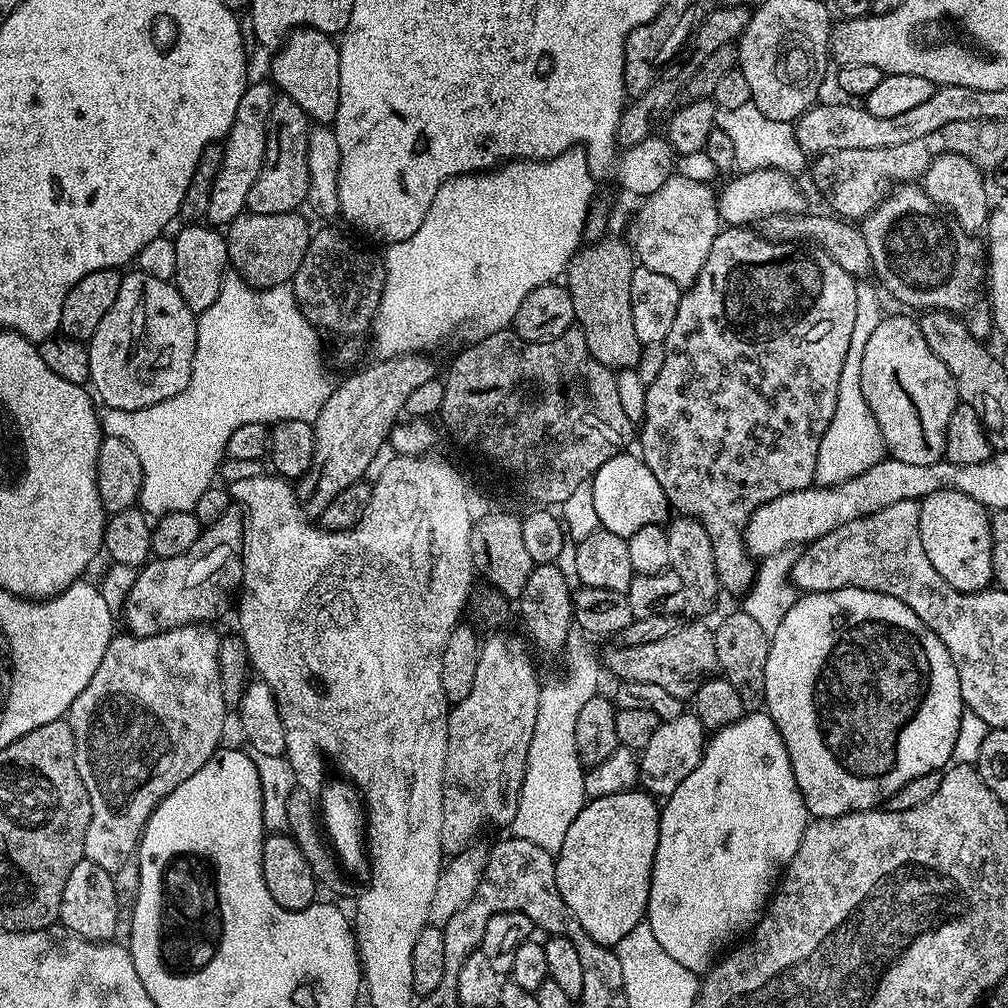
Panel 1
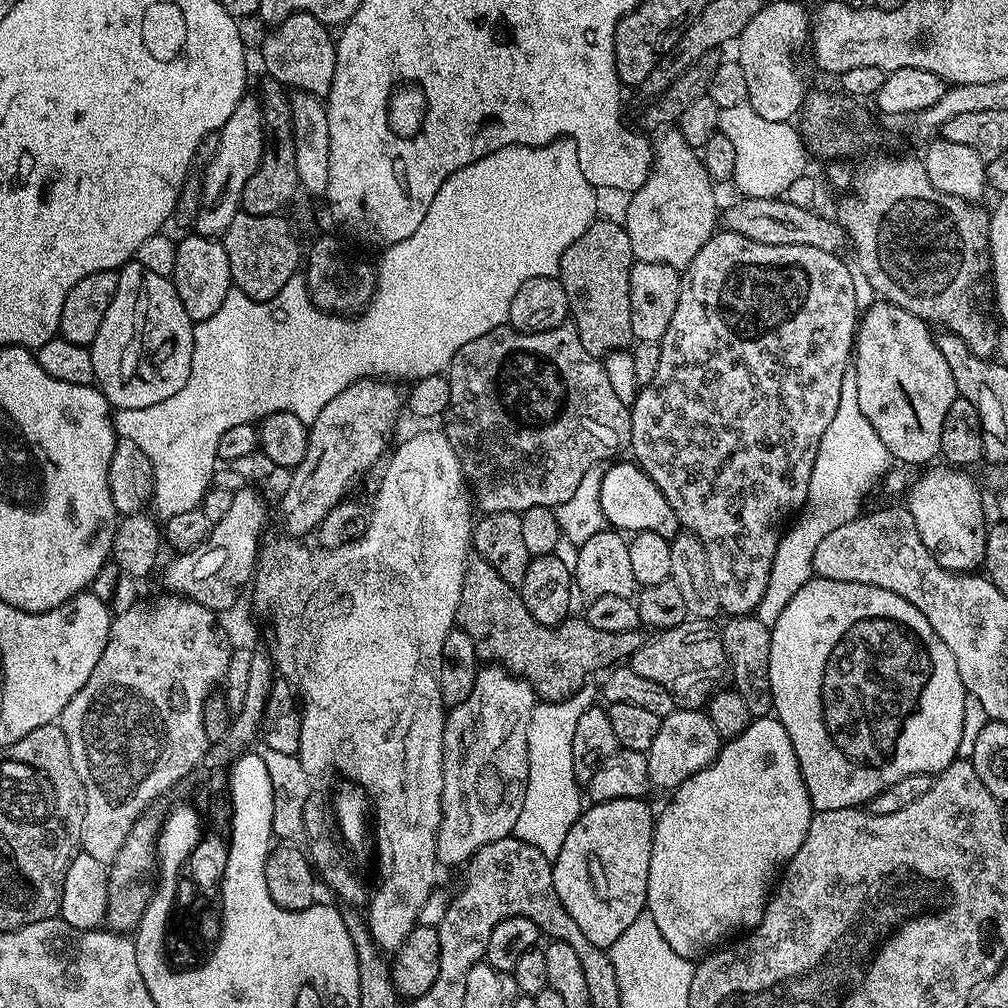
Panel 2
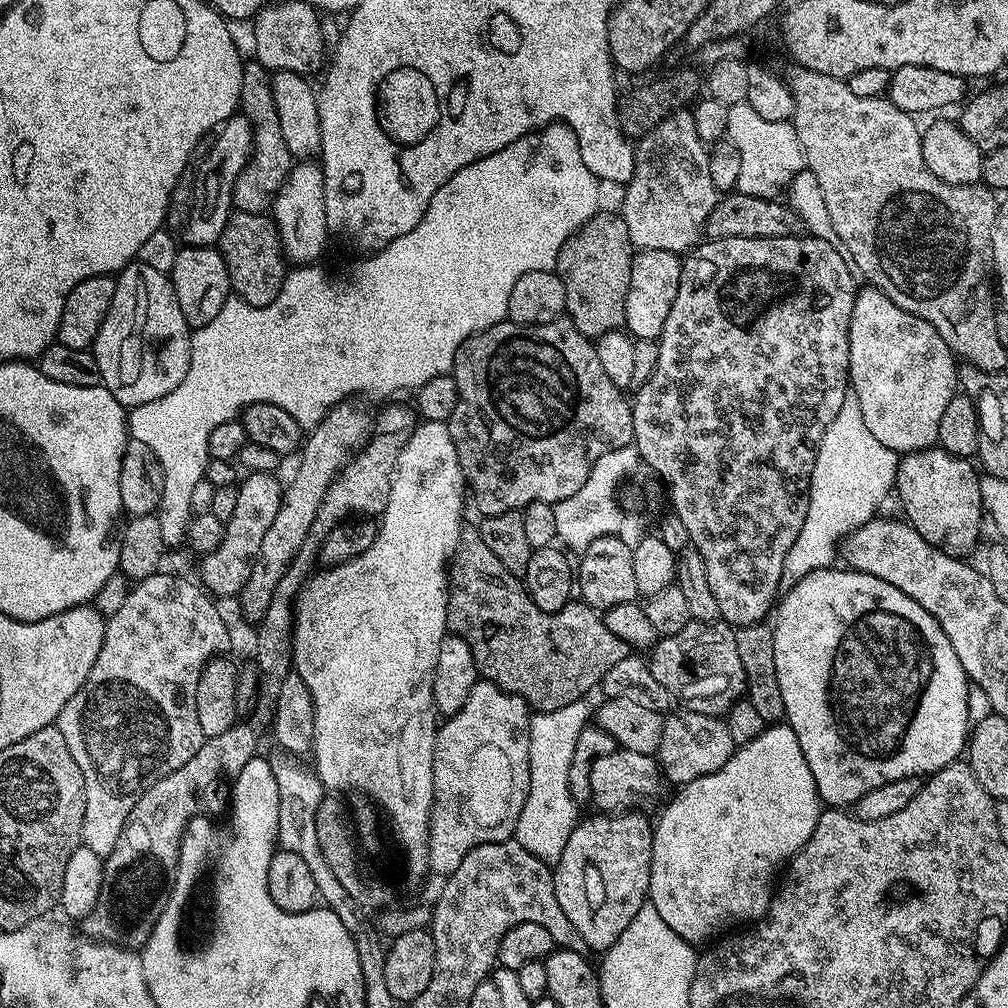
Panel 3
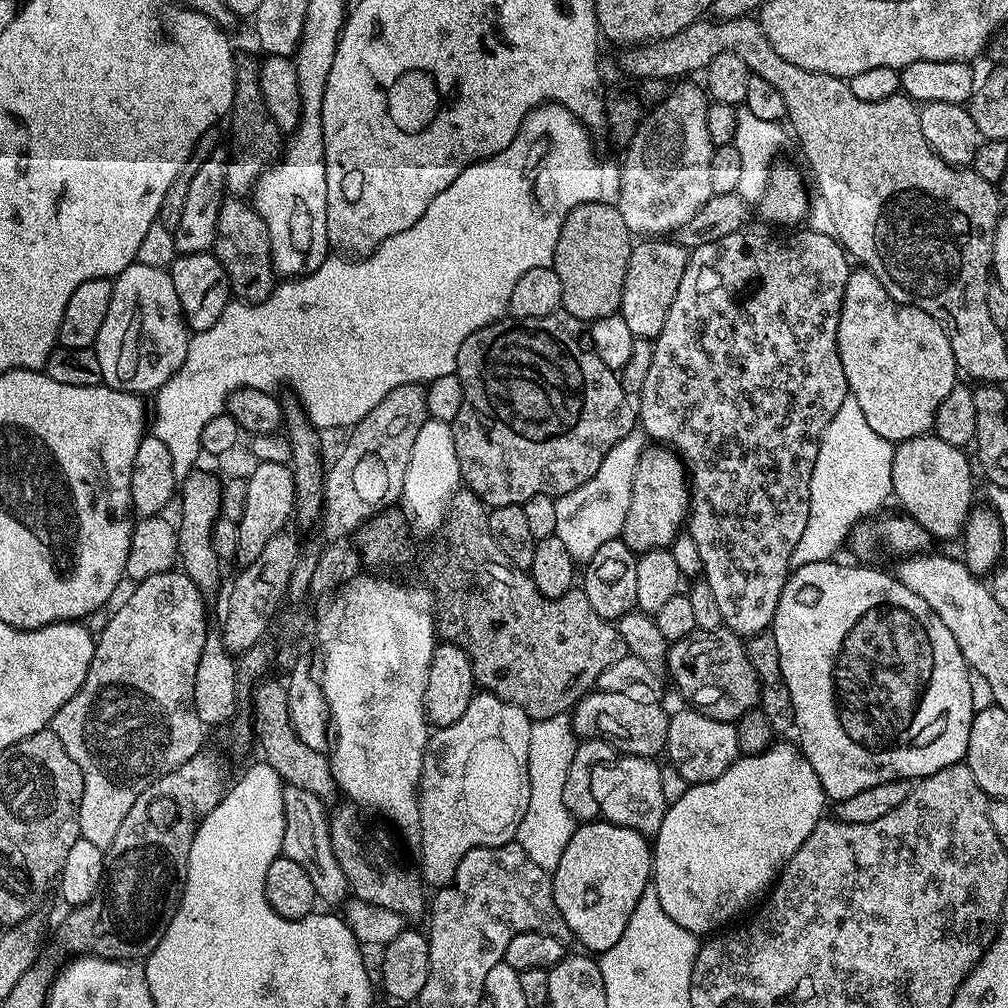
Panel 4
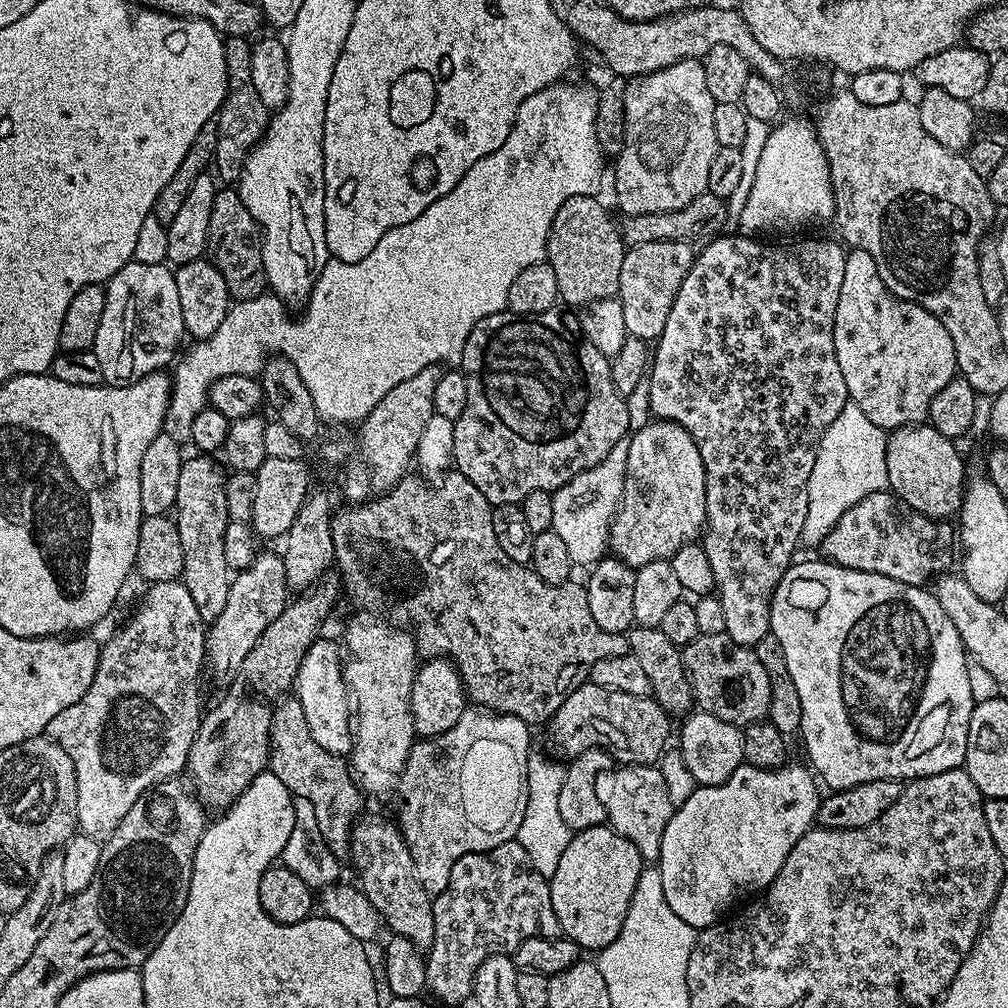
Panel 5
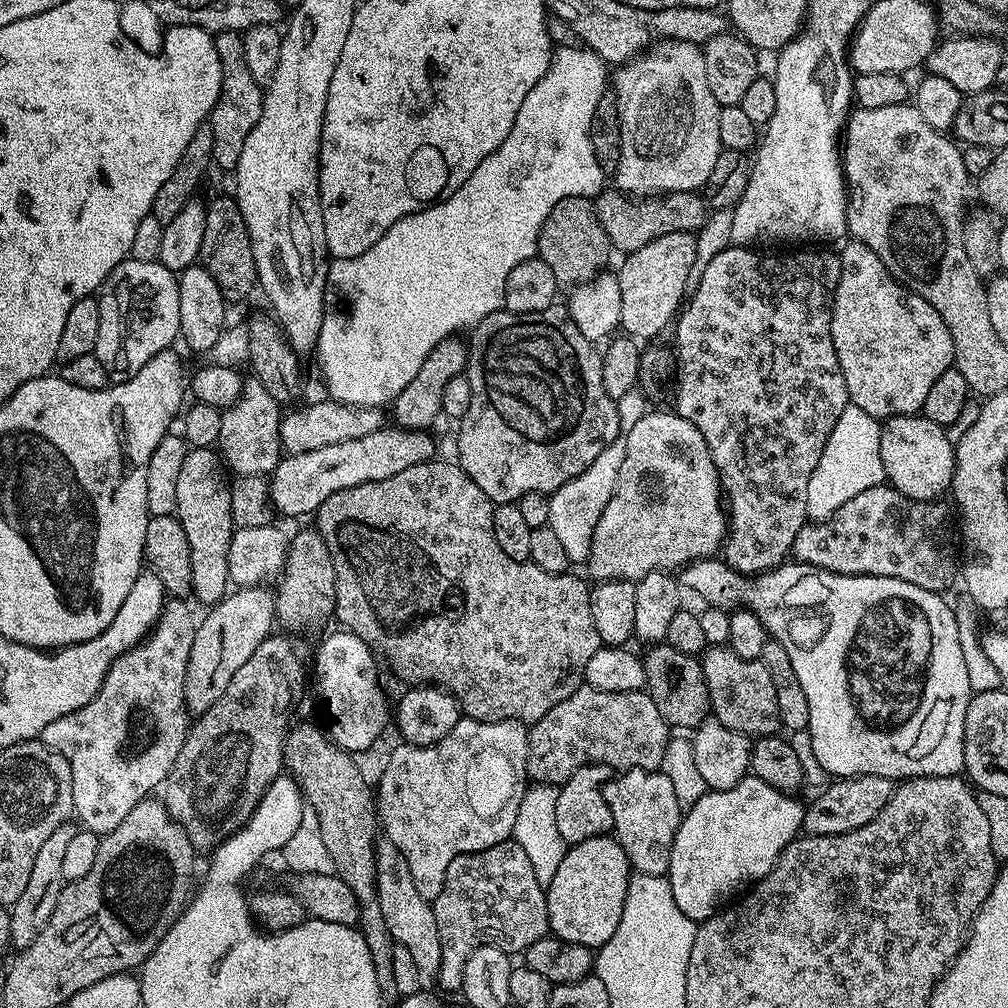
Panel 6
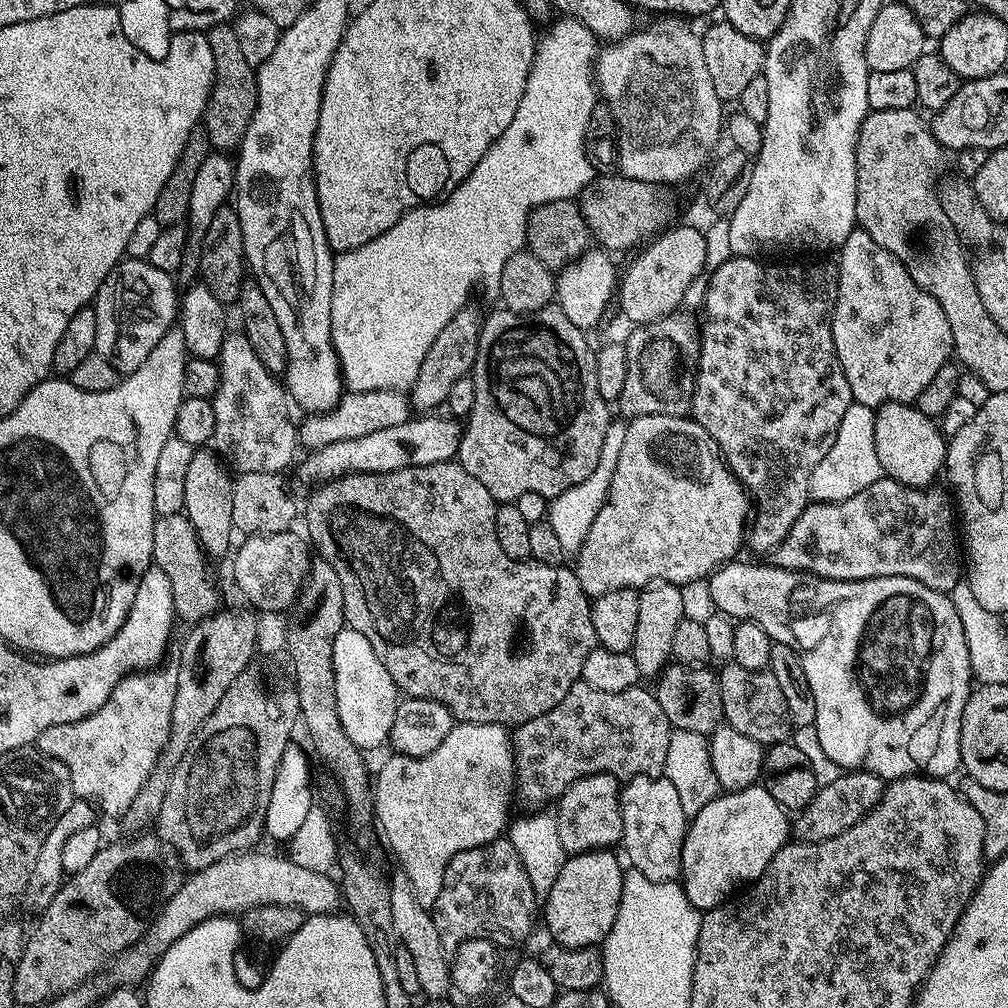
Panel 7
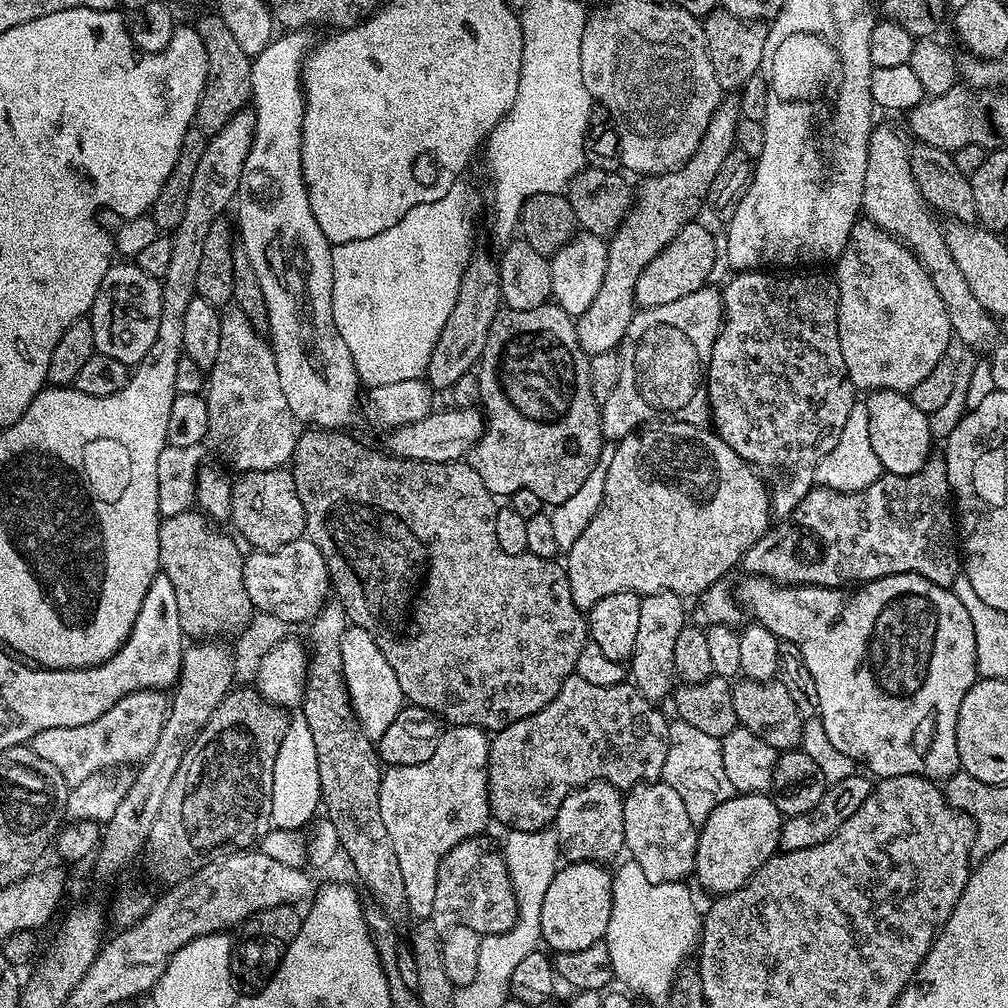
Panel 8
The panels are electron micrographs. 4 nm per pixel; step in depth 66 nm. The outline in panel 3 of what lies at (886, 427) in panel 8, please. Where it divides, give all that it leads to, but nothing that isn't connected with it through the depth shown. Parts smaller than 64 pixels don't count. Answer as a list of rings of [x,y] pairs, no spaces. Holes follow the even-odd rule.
[[[939,446],[901,455],[896,465],[894,492],[900,495],[903,519],[938,550],[957,558],[967,557],[967,552],[980,540],[980,519],[983,521],[986,516],[980,497],[980,477],[971,459],[950,454]]]

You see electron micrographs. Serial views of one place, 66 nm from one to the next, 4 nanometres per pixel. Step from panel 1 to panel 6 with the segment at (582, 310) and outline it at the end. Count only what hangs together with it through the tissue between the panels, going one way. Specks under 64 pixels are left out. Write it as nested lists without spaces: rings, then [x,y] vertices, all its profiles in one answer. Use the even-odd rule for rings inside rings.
[[[586,196],[562,198],[562,202],[558,202],[554,210],[550,210],[538,234],[536,251],[539,260],[546,262],[546,266],[554,270],[557,285],[575,286],[596,279],[609,267],[610,245],[602,222],[598,222],[595,203]]]

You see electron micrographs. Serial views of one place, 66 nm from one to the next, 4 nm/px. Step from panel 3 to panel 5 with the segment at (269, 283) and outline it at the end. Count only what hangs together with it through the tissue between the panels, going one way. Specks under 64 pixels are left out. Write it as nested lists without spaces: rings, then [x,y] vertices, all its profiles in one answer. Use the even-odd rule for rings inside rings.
[[[232,186],[221,187],[214,198],[214,210],[210,210],[208,252],[212,265],[218,274],[222,274],[228,295],[233,301],[253,300],[265,295],[268,279],[266,266],[262,262],[263,245],[260,228],[254,222],[250,210],[246,210],[239,191]]]

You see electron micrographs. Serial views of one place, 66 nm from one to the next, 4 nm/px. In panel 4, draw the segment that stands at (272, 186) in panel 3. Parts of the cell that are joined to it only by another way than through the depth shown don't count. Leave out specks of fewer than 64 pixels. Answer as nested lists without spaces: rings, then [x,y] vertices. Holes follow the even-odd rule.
[[[239,53],[234,66],[234,102],[232,120],[232,160],[226,163],[226,192],[232,198],[251,197],[264,173],[272,168],[282,155],[282,131],[266,108],[260,85],[260,60],[250,53]]]

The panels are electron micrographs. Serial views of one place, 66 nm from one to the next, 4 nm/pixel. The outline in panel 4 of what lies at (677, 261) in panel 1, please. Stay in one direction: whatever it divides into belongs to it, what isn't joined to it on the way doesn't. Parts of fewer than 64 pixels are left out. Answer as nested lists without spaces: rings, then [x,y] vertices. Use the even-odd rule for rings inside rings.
[[[680,82],[675,85],[676,88],[661,104],[656,104],[641,119],[640,125],[636,128],[635,134],[632,135],[632,141],[628,143],[626,151],[623,153],[624,165],[620,168],[620,197],[614,200],[616,209],[622,214],[622,218],[626,222],[626,226],[631,232],[640,238],[660,238],[665,234],[675,234],[682,226],[686,226],[686,222],[690,222],[690,218],[694,218],[694,214],[698,214],[698,210],[702,206],[706,206],[706,202],[714,195],[710,186],[710,158],[714,145],[710,142],[710,130],[706,130],[706,114],[708,113],[709,97],[706,95],[703,87],[695,88],[694,85],[688,84],[692,82]]]

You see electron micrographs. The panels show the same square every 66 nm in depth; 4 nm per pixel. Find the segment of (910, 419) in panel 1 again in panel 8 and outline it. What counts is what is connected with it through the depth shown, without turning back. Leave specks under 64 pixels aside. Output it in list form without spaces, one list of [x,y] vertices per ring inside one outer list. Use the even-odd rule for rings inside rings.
[[[867,218],[857,219],[856,224],[850,230],[848,244],[844,248],[844,252],[839,260],[835,261],[834,268],[836,268],[834,279],[837,288],[840,290],[838,342],[842,346],[842,362],[846,362],[846,370],[848,371],[848,377],[853,389],[860,390],[860,388],[864,388],[863,391],[865,393],[877,390],[894,390],[895,392],[903,392],[905,394],[911,393],[912,388],[918,386],[918,382],[922,382],[922,378],[926,378],[926,374],[930,374],[930,370],[934,370],[934,366],[938,366],[938,362],[949,355],[948,343],[953,343],[954,340],[952,327],[950,326],[950,314],[946,314],[946,306],[942,303],[942,298],[938,298],[938,290],[934,290],[934,282],[930,282],[928,272],[918,262],[916,255],[905,244]]]

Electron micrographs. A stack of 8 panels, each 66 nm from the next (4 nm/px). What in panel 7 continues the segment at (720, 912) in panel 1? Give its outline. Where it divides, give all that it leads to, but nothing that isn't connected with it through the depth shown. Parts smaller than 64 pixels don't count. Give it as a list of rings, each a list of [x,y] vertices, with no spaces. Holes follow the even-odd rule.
[[[762,786],[719,794],[699,810],[688,826],[679,874],[686,898],[701,913],[718,907],[737,890],[757,880],[770,866],[770,858],[789,840],[789,813]]]

